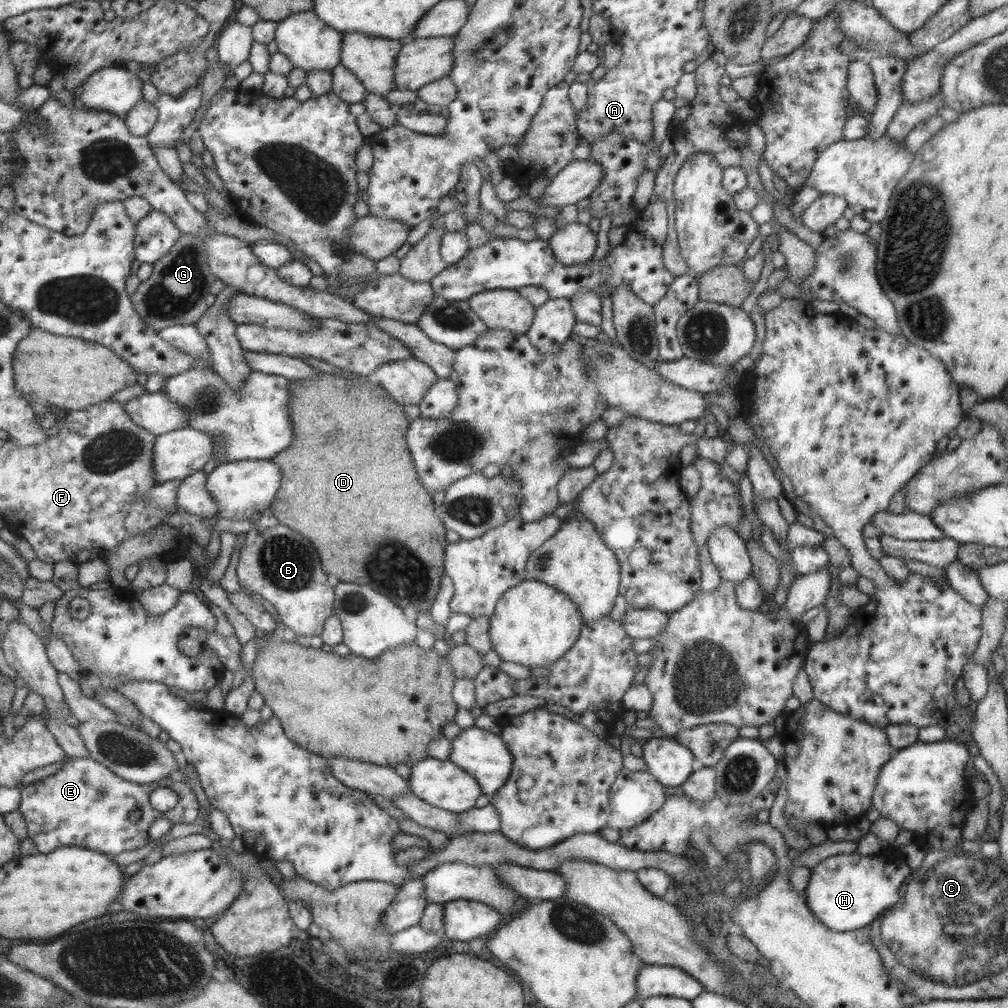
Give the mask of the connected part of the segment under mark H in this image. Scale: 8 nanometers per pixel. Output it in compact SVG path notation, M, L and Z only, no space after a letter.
M837 853L819 860L814 867L810 867L810 875L807 886L804 890L804 899L807 908L812 915L825 928L834 930L835 932L845 932L855 930L855 928L867 927L874 918L882 917L884 913L892 909L892 905L897 902L899 894L899 886L905 882L911 869L903 862L891 862L891 864L883 864L877 866L877 858L871 856L861 856L861 854L853 853Z

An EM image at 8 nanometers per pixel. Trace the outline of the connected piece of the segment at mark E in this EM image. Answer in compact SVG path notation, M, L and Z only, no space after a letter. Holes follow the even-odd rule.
M65 756L63 766L54 774L22 785L18 811L25 819L28 838L39 853L45 854L64 846L78 846L113 856L146 844L147 829L156 818L165 817L174 824L193 823L199 807L189 785L181 781L174 782L169 777L163 777L156 782L139 785L119 778L92 758ZM155 787L170 788L176 792L179 804L165 812L151 808L148 796ZM130 810L141 810L141 816L135 823L127 819Z

